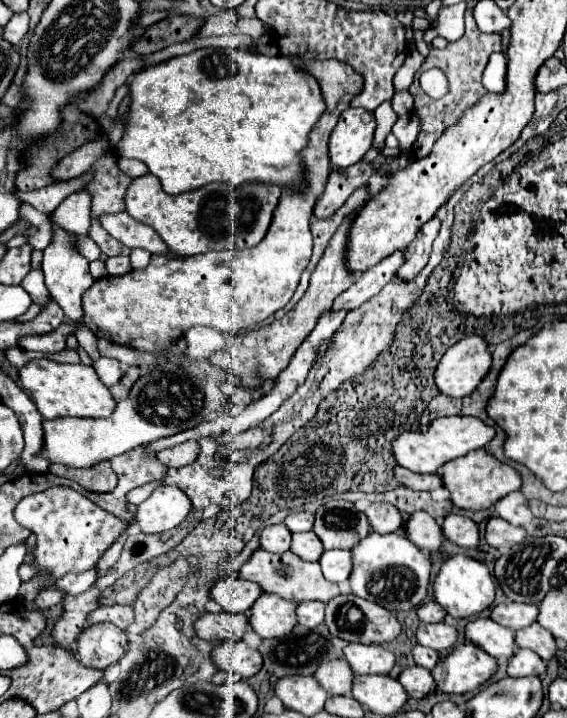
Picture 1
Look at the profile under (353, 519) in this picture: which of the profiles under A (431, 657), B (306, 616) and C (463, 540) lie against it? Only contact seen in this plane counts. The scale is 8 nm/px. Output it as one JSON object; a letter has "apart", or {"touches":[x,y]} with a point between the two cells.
{"A":"apart","B":"apart","C":"apart"}

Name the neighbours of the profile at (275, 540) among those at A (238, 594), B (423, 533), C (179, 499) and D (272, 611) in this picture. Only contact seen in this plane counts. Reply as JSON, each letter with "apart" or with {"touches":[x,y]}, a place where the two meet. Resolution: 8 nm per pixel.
{"A":"apart","B":"apart","C":"apart","D":"apart"}

